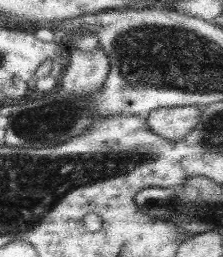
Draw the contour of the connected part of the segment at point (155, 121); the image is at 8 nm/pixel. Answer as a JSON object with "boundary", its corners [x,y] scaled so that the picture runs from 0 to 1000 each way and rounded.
{"boundary":[[[874,409],[713,416],[659,440],[655,490],[731,541],[812,541],[892,471],[897,424]]]}

